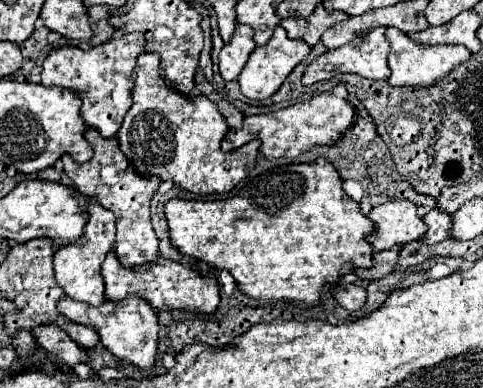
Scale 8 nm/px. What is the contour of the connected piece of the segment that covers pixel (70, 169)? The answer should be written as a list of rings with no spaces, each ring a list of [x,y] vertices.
[[[87,126],[85,138],[87,138],[87,142],[93,144],[95,156],[83,164],[75,162],[71,156],[61,156],[61,162],[63,162],[67,176],[75,182],[75,188],[79,192],[83,192],[85,196],[97,196],[99,204],[117,216],[115,252],[117,252],[119,262],[127,268],[137,266],[137,264],[145,264],[145,262],[153,262],[159,256],[159,248],[157,248],[159,240],[157,240],[153,226],[151,226],[149,204],[151,204],[151,198],[161,182],[159,176],[145,178],[145,176],[137,174],[129,166],[123,152],[119,150],[117,138],[103,138],[91,126]]]

